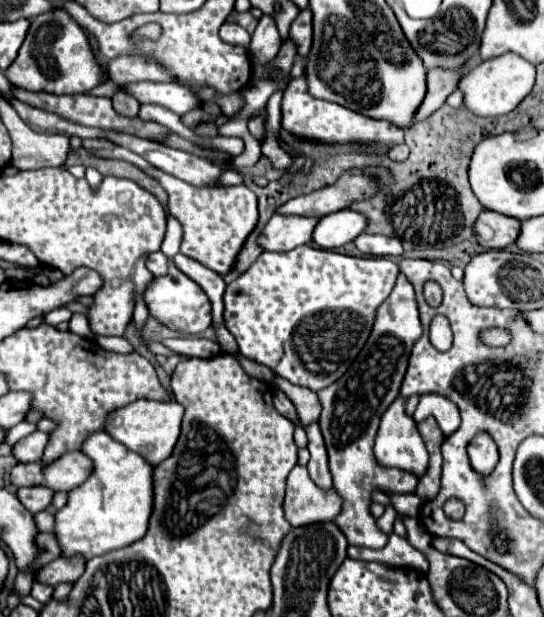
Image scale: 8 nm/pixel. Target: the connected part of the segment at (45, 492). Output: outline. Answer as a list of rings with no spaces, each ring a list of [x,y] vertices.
[[[36,485],[36,487],[20,487],[18,489],[18,499],[22,505],[26,505],[26,509],[30,509],[32,513],[44,511],[50,503],[52,503],[54,491],[50,487],[44,485]]]

